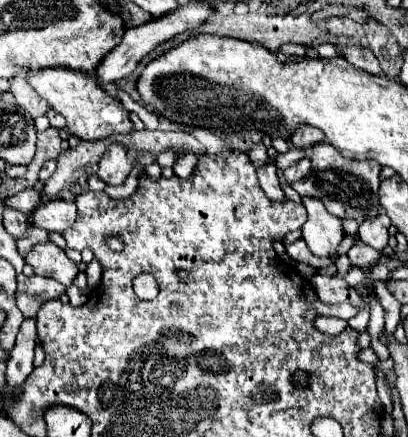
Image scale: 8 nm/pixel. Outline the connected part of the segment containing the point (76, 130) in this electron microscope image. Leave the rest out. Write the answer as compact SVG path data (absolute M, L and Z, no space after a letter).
M48 67L48 69L28 69L28 83L32 89L48 101L48 105L58 111L66 123L72 135L94 141L94 139L104 139L116 133L130 133L132 123L128 119L128 111L122 107L120 101L112 99L102 87L100 81L92 75L76 73L72 69L64 67Z

